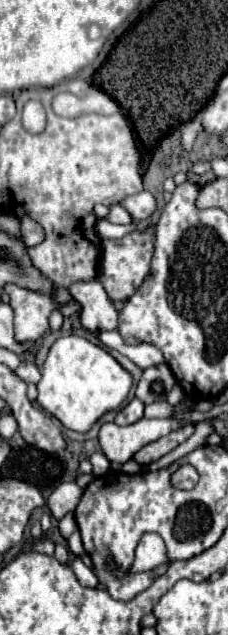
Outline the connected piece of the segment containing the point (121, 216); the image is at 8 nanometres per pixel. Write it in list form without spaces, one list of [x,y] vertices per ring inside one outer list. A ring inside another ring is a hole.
[[[111,205],[111,213],[107,215],[107,221],[111,223],[131,223],[131,213],[127,213],[127,209],[123,209],[123,205]]]

